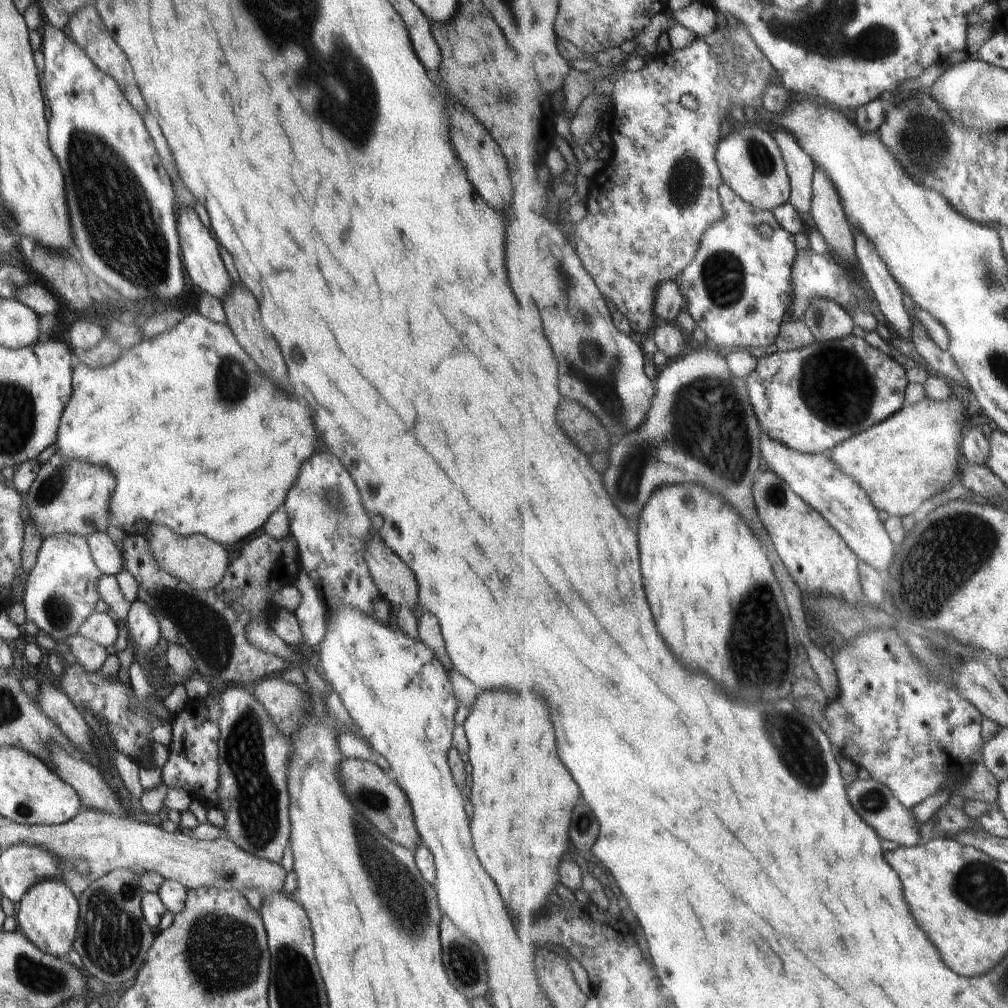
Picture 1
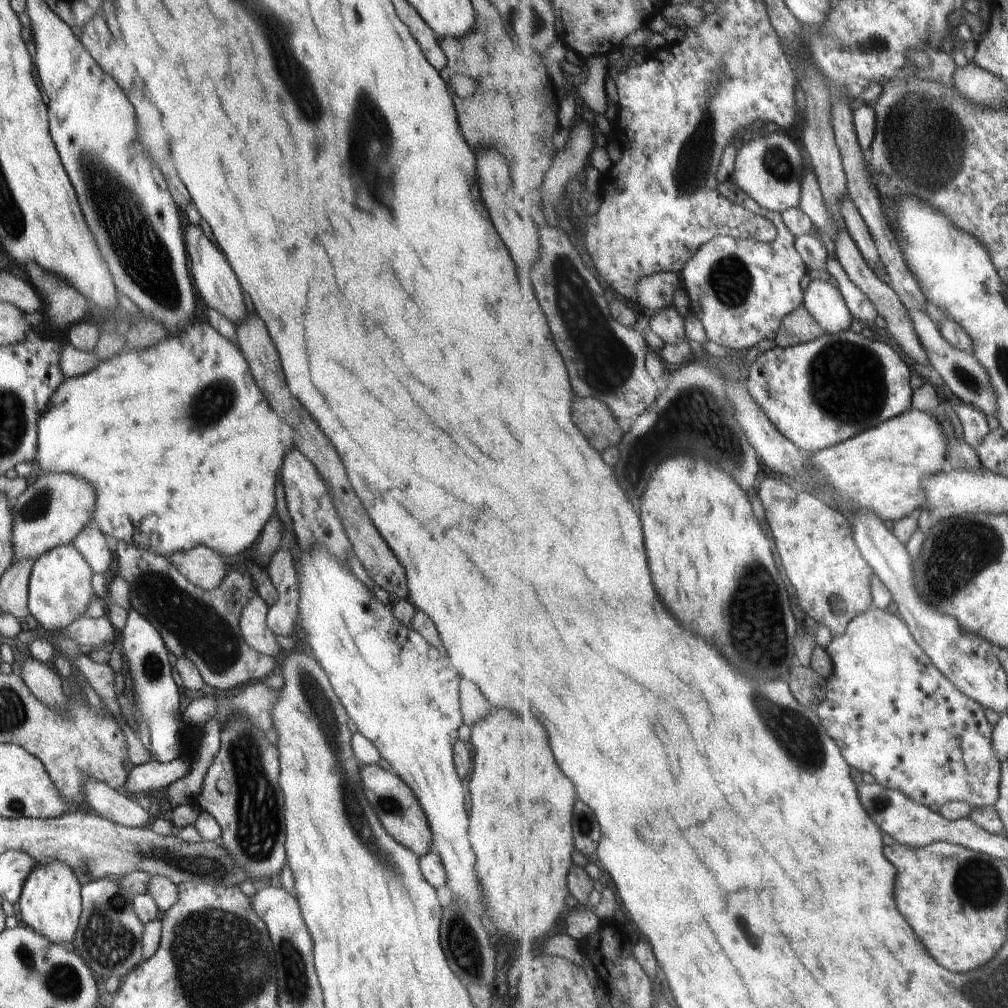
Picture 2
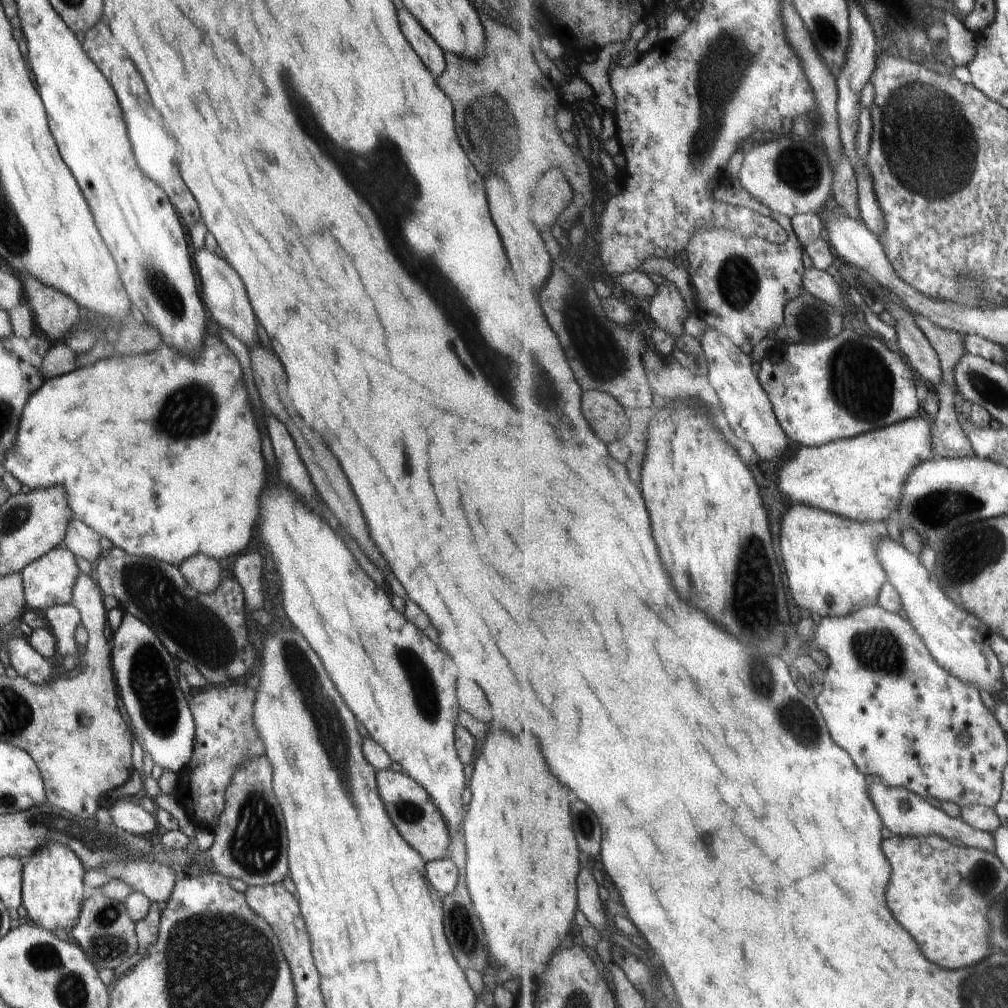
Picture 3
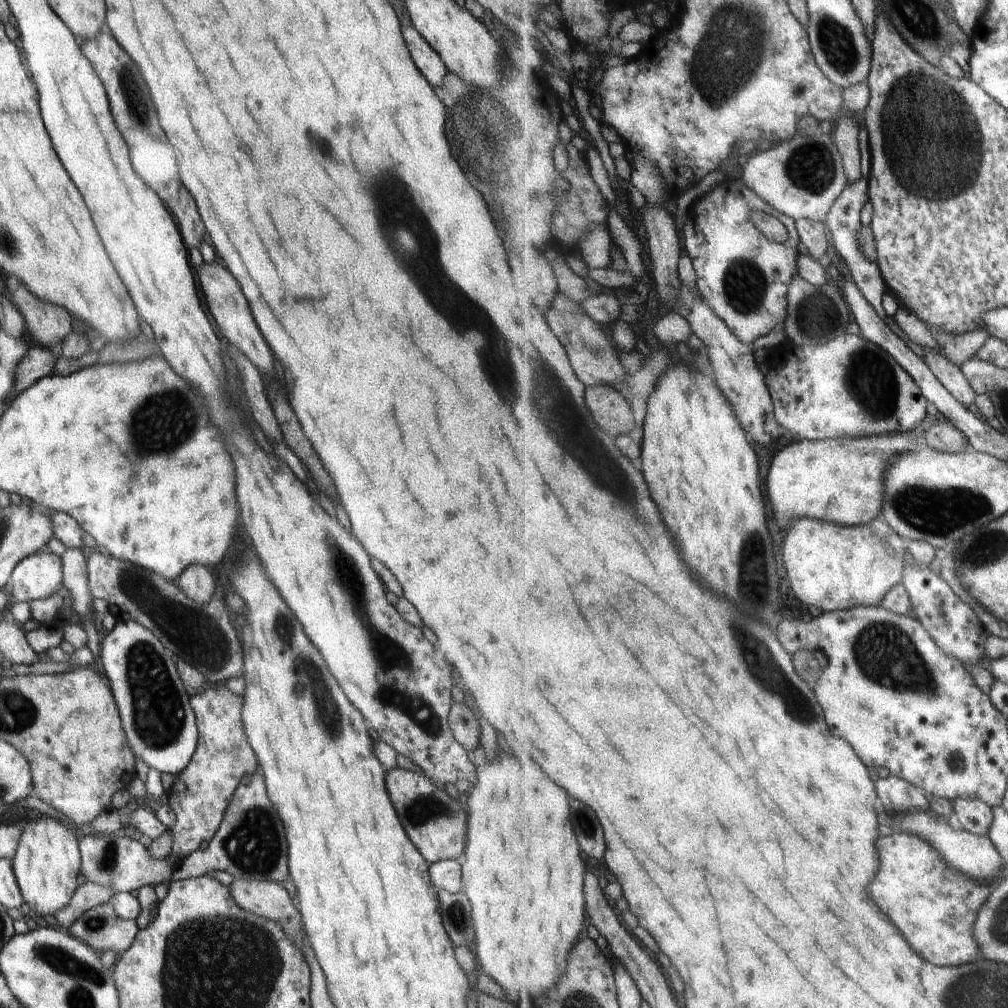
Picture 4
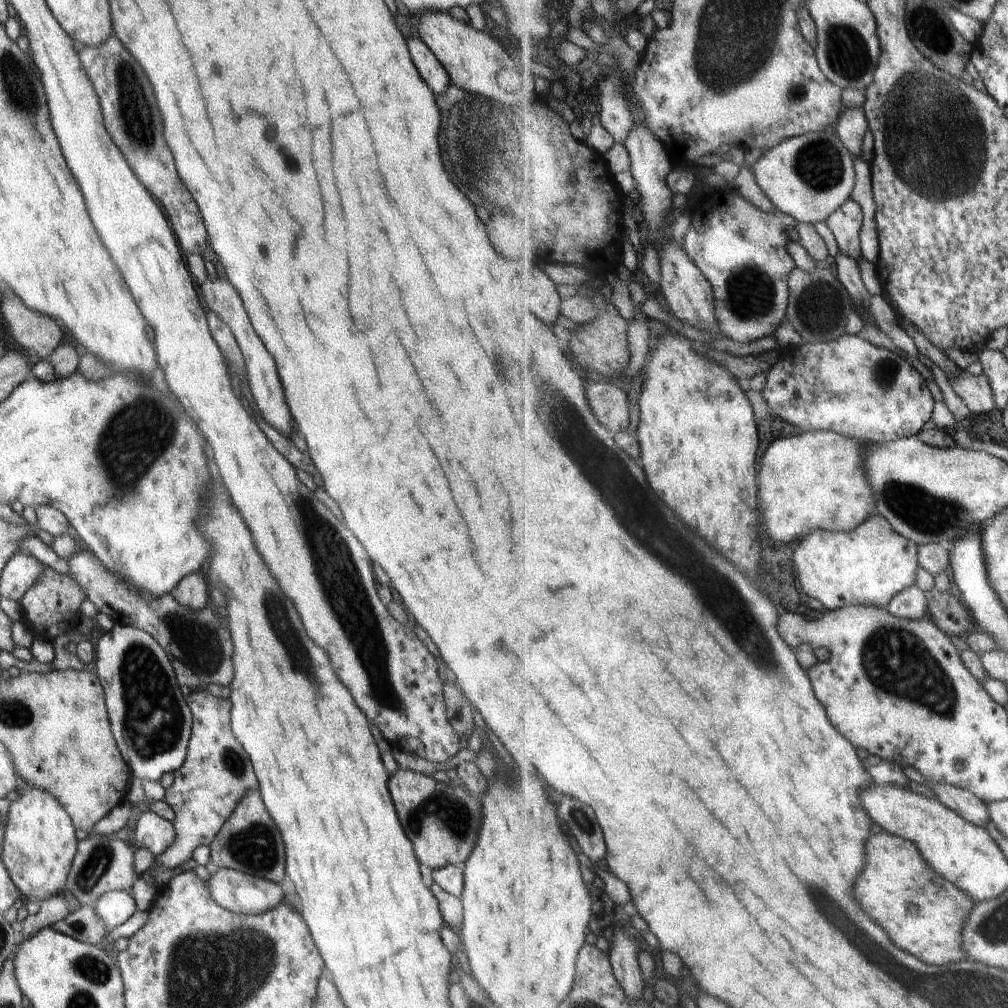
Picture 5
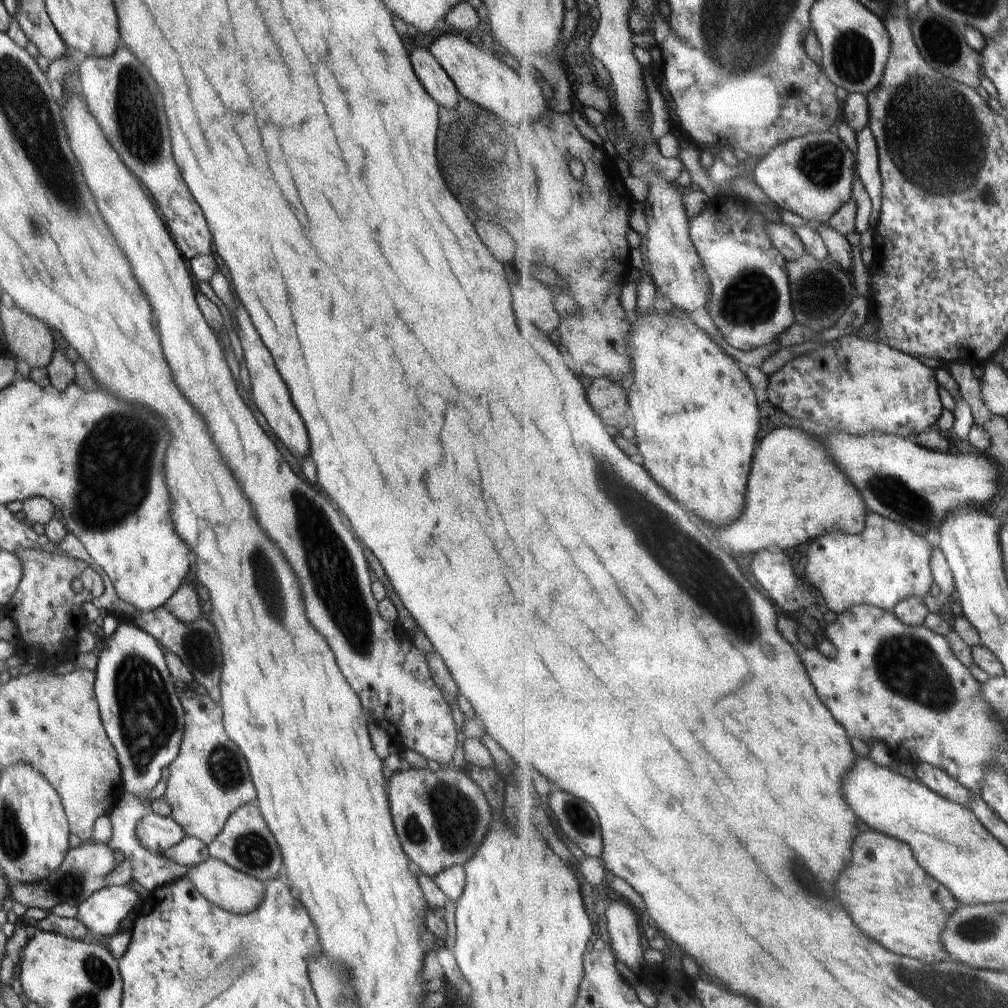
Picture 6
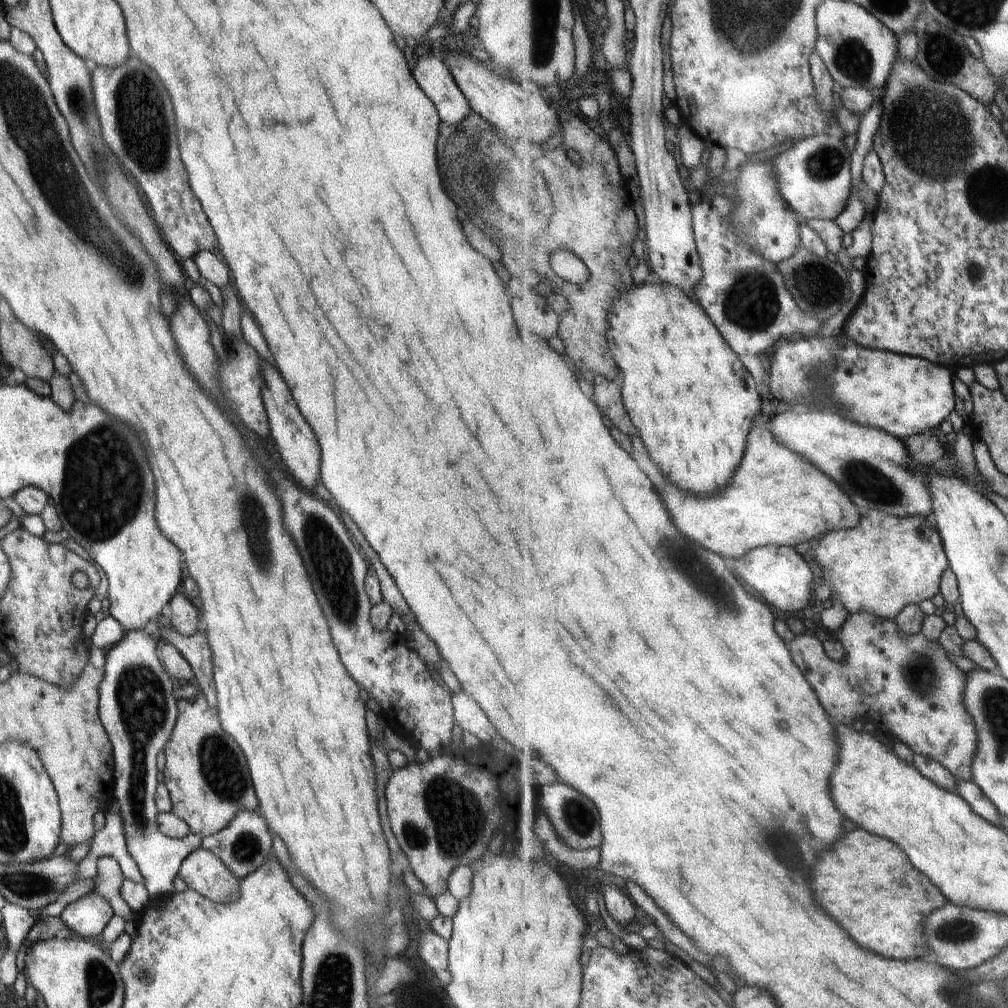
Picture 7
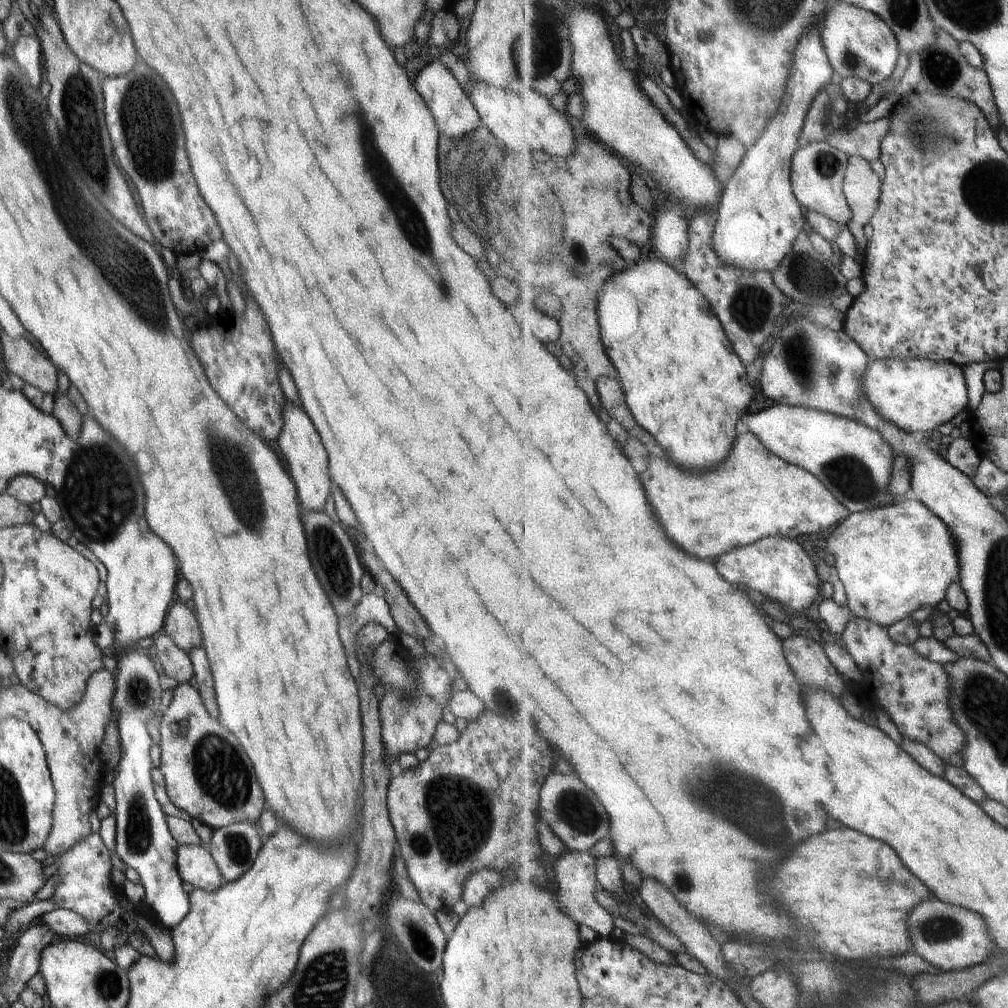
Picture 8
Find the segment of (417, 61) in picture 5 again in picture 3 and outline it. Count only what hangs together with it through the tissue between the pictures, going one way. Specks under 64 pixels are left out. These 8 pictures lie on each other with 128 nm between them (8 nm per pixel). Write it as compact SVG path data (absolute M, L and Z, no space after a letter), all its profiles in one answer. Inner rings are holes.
M406 7L397 8L396 14L406 40L418 53L420 60L434 78L440 78L446 68L443 48L436 44L436 41L426 32L425 28L422 28L422 25L408 12Z

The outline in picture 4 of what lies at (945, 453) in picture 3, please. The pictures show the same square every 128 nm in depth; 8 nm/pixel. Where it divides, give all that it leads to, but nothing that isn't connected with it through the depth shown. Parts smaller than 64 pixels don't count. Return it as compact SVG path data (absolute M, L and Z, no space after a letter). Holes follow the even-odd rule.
M930 326L928 329L940 348L944 350L944 356L958 366L963 366L972 358L977 357L977 352L986 346L990 338L994 338L985 329L974 330L968 334L950 334L942 330L933 330ZM949 419L938 422L925 434L925 442L943 452L960 453L974 450L968 436Z

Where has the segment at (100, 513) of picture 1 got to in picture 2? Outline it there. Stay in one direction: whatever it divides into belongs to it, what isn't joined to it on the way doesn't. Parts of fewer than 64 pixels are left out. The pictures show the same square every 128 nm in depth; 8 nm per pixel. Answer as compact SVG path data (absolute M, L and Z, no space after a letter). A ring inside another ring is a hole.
M48 473L32 480L12 505L15 560L22 557L36 560L50 549L72 543L86 525L93 524L95 488L75 474Z

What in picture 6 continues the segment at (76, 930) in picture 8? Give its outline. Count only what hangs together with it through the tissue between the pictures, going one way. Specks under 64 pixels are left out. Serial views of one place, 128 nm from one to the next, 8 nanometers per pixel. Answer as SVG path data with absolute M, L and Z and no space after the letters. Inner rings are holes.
M127 885L106 886L78 905L76 918L90 929L93 939L104 941L119 931L120 922L139 901L138 894Z

